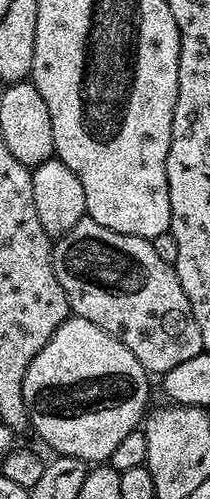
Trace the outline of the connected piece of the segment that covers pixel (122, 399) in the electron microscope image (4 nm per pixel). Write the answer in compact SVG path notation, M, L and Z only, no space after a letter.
M71 316L67 318L64 324L60 324L60 328L56 328L52 340L48 340L48 344L44 344L44 348L40 348L38 355L28 364L28 372L24 372L22 395L24 396L26 413L30 415L32 430L35 430L54 449L53 453L55 455L76 456L87 464L102 464L109 460L112 456L112 451L120 445L120 440L124 440L124 436L128 436L128 432L139 429L140 423L148 410L146 401L150 398L149 380L151 381L148 377L148 372L140 364L140 360L136 360L136 356L132 356L132 352L122 343L121 338L112 337L107 330L102 330L96 324L92 324L92 320Z

